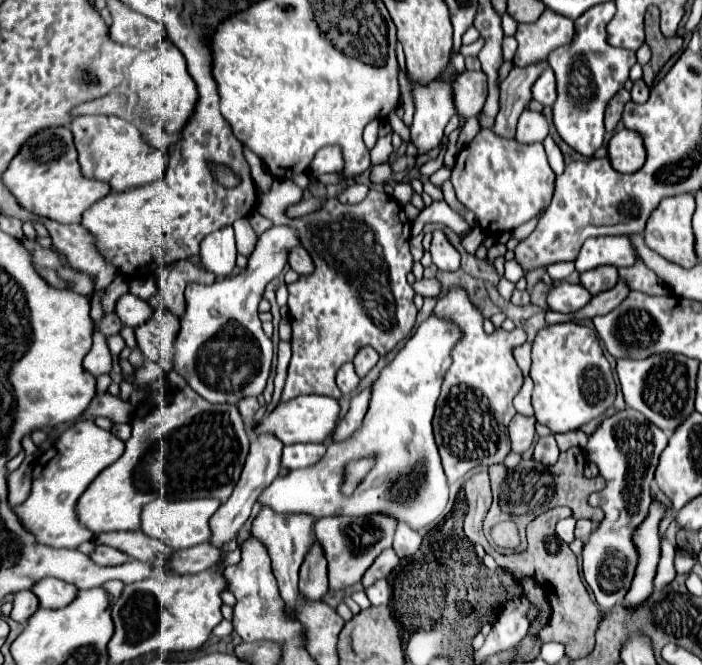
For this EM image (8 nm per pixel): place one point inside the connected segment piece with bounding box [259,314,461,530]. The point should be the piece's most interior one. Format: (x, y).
(407, 480)

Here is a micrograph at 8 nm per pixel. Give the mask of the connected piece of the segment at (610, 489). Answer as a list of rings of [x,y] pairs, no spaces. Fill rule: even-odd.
[[[625,408],[605,418],[589,436],[585,450],[589,460],[599,466],[601,476],[607,480],[607,488],[599,492],[599,508],[603,508],[605,520],[589,536],[583,548],[583,576],[601,608],[613,608],[629,590],[635,570],[635,548],[631,534],[641,524],[641,518],[647,516],[653,472],[665,446],[667,434],[657,430],[653,422],[649,422],[641,412],[633,408]]]

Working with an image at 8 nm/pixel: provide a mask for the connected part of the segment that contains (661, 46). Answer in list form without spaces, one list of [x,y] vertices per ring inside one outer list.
[[[649,6],[645,14],[645,42],[649,44],[653,56],[651,60],[643,66],[643,80],[647,86],[653,84],[657,72],[665,66],[665,62],[681,48],[683,40],[679,36],[665,38],[659,30],[659,10],[655,6]]]

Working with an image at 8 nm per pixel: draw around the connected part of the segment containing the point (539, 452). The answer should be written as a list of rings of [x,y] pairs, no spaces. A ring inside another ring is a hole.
[[[553,434],[537,440],[533,458],[535,458],[537,462],[541,462],[541,464],[547,464],[547,466],[553,464],[553,462],[557,462],[557,458],[559,458],[559,448],[557,448],[557,442],[555,442],[555,436],[553,436]]]

